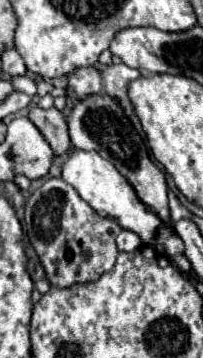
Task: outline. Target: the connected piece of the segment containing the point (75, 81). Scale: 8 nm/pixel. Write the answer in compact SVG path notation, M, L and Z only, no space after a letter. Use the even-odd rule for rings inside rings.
M82 67L76 69L68 75L70 81L70 89L78 99L84 99L84 95L98 95L102 93L102 79L100 79L100 71L96 67Z

